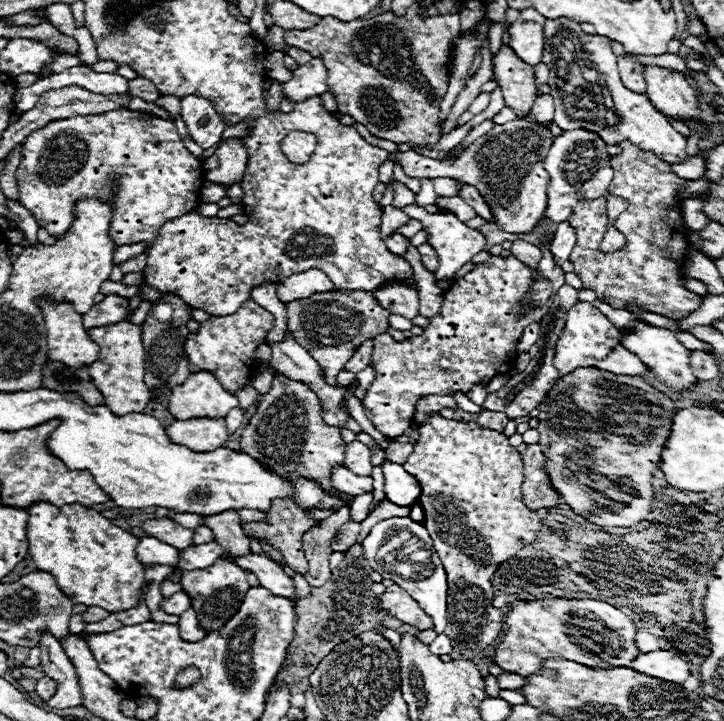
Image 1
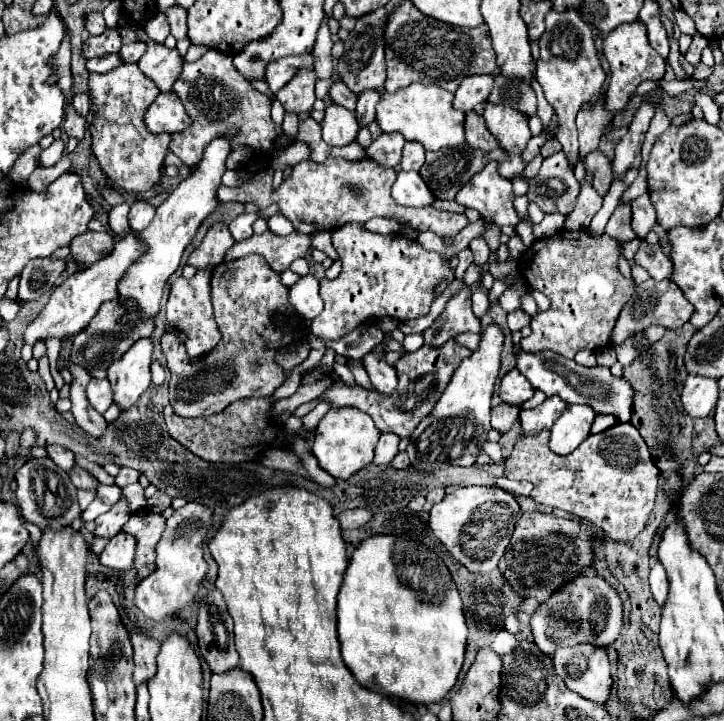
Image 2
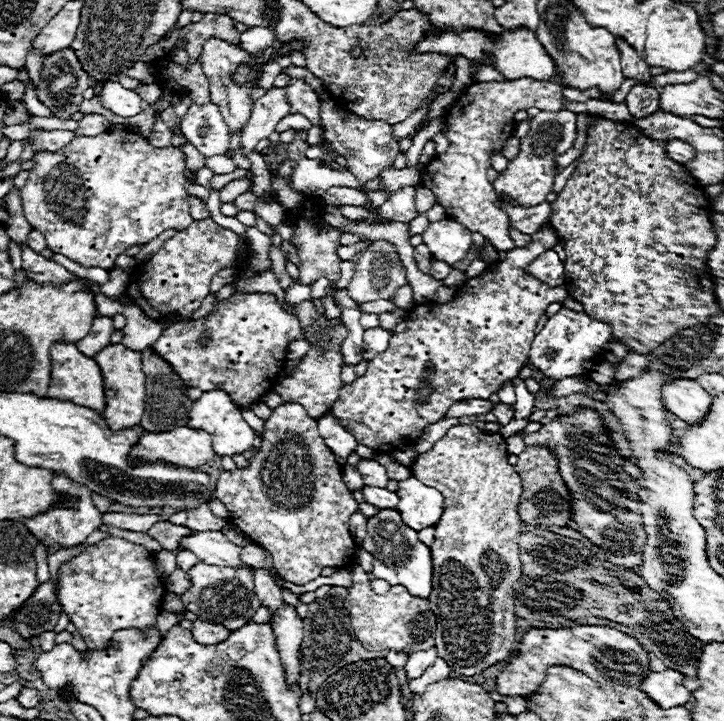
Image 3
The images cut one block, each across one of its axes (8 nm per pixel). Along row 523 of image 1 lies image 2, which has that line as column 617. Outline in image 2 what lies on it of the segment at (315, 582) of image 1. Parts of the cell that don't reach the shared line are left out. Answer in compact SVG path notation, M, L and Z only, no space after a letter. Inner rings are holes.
M646 280L640 286L636 286L636 292L632 294L632 298L624 304L618 322L612 330L610 336L610 344L618 346L622 344L630 334L634 332L642 332L652 324L660 324L666 328L680 328L684 322L690 320L694 308L692 304L684 298L684 292L680 292L680 288L676 288L676 284L672 284L672 280L664 280L664 282L656 282L656 280Z

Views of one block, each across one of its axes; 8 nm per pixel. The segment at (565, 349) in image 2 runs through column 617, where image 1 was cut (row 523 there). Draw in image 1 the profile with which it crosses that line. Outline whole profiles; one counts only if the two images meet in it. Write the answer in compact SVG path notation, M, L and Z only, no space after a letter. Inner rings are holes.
M284 498L284 500L276 500L272 506L270 506L270 510L266 512L266 522L242 522L242 526L244 526L244 534L248 534L248 538L256 538L256 540L264 540L266 544L270 544L274 550L278 550L280 554L282 554L282 558L284 558L284 562L286 562L286 566L288 568L292 568L296 574L302 574L302 576L306 576L306 572L308 572L308 562L306 562L306 558L304 558L304 546L302 546L302 534L304 532L308 532L312 526L316 526L316 522L320 522L320 520L314 520L314 518L310 518L306 512L310 512L310 510L318 510L318 508L300 508L300 506L296 506L296 502L292 502L290 498Z

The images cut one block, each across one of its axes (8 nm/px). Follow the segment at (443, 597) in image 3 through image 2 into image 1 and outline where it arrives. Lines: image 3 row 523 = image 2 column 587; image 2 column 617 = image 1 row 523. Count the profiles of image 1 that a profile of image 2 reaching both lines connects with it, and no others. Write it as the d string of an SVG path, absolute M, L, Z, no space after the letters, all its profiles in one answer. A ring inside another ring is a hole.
M434 414L426 424L422 424L418 434L420 438L414 452L406 460L404 470L422 486L420 504L424 508L424 526L434 540L434 550L438 552L448 574L448 626L444 628L444 634L452 638L452 648L456 652L464 648L482 652L494 644L504 630L504 614L492 606L492 576L500 564L514 558L526 544L534 542L542 522L538 514L528 510L522 500L524 462L516 448L508 444L508 436L482 428L476 422L446 420L440 414Z

